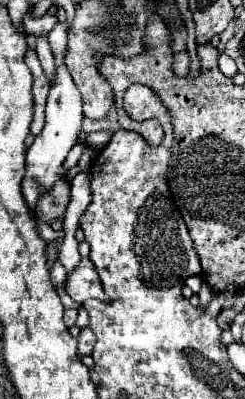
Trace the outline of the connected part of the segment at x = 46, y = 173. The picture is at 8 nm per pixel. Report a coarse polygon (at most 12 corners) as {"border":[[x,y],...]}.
{"border":[[68,26],[48,32],[56,74],[46,124],[26,152],[22,194],[36,196],[66,176],[78,142],[80,92],[64,62]]}

